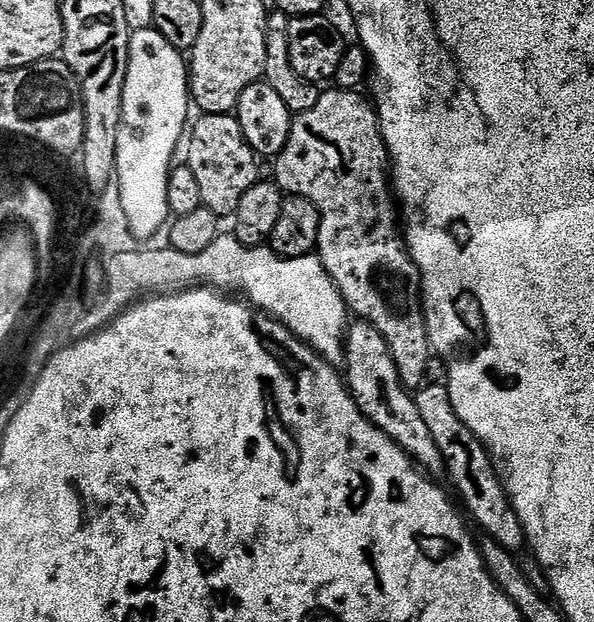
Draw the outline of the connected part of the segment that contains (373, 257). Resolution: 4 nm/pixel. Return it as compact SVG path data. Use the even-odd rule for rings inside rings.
M331 90L325 91L318 98L318 102L310 110L299 113L293 119L292 129L288 135L288 141L279 156L275 157L276 177L274 183L281 192L290 196L301 196L314 206L320 215L320 229L318 230L318 242L316 252L319 255L322 266L330 274L330 278L338 286L345 304L356 304L356 300L364 300L364 292L372 292L372 283L377 279L376 271L388 265L388 256L406 256L405 249L402 247L402 228L398 223L398 204L394 199L394 189L390 183L390 161L388 158L388 148L384 145L384 139L380 133L380 118L376 115L373 101L367 95L359 96L361 93L356 90Z

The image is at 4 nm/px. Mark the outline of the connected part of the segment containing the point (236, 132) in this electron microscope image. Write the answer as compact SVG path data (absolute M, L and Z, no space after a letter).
M204 114L199 118L201 120L196 125L195 123L191 125L190 135L186 140L186 148L188 144L186 166L194 170L198 191L202 194L201 205L221 218L231 217L238 202L242 202L242 194L246 194L246 190L250 190L250 186L258 182L256 176L258 157L256 151L246 142L242 126L236 121L235 115Z

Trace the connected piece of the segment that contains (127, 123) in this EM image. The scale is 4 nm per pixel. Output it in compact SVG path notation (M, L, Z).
M154 28L131 31L129 40L128 68L122 86L122 110L120 124L116 128L116 170L114 178L120 183L121 204L125 210L129 229L137 241L144 242L147 236L163 229L169 221L166 186L168 173L174 167L172 155L176 147L181 147L182 137L186 132L188 104L190 108L190 68L183 53Z

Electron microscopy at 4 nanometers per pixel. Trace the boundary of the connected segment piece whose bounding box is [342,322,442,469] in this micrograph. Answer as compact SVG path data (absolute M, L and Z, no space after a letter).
M365 322L349 323L344 337L342 368L346 373L346 387L360 408L360 413L371 424L378 426L378 430L385 432L417 465L425 469L439 469L442 461L438 446L430 434L430 429L426 427L426 422L422 422L422 414L418 414L415 395L404 387L402 378L399 377L386 338L375 326Z

